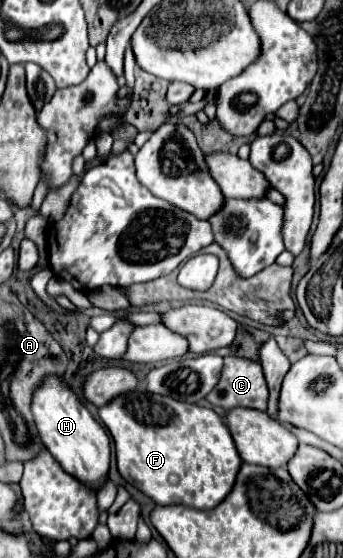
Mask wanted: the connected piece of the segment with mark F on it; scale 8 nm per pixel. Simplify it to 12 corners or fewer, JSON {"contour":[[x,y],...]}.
{"contour":[[139,385],[101,407],[119,473],[205,511],[241,457],[213,409]]}

